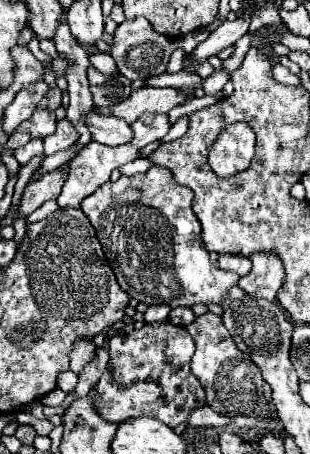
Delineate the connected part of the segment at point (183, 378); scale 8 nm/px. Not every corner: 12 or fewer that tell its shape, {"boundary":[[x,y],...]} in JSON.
{"boundary":[[171,321],[109,341],[97,409],[187,425],[207,405]]}

